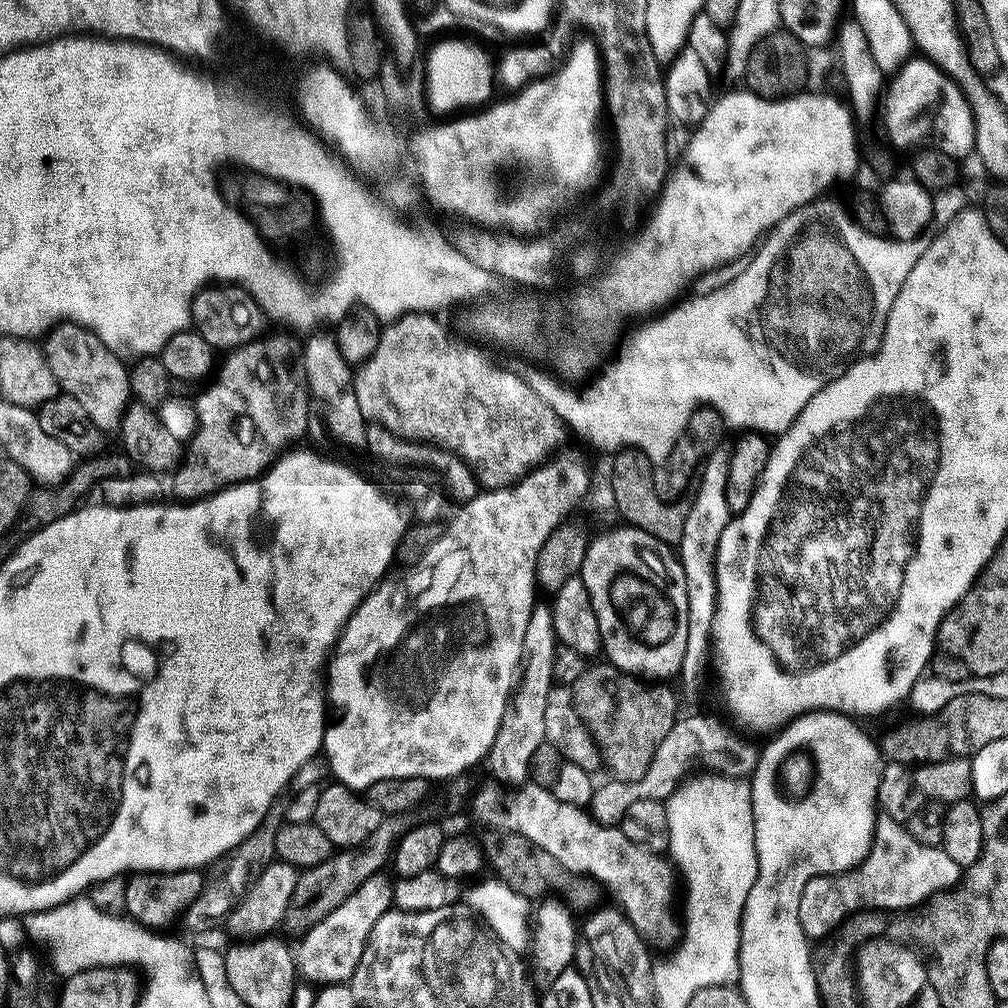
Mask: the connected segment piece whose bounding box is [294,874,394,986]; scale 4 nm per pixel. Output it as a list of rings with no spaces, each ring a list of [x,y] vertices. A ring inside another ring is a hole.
[[[377,874],[366,878],[350,898],[342,902],[322,922],[318,922],[308,932],[299,937],[300,945],[295,945],[294,959],[296,971],[315,986],[342,984],[351,981],[354,970],[364,953],[370,930],[374,930],[374,922],[382,918],[394,904],[394,880],[391,875]]]

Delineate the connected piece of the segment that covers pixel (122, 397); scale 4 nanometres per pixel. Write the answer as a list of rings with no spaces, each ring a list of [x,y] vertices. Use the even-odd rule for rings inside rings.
[[[69,323],[54,328],[43,341],[42,347],[63,395],[78,398],[78,406],[97,426],[119,422],[120,415],[128,408],[128,399],[131,401],[134,393],[129,369],[124,369],[120,361],[123,359],[117,353],[88,329]]]

